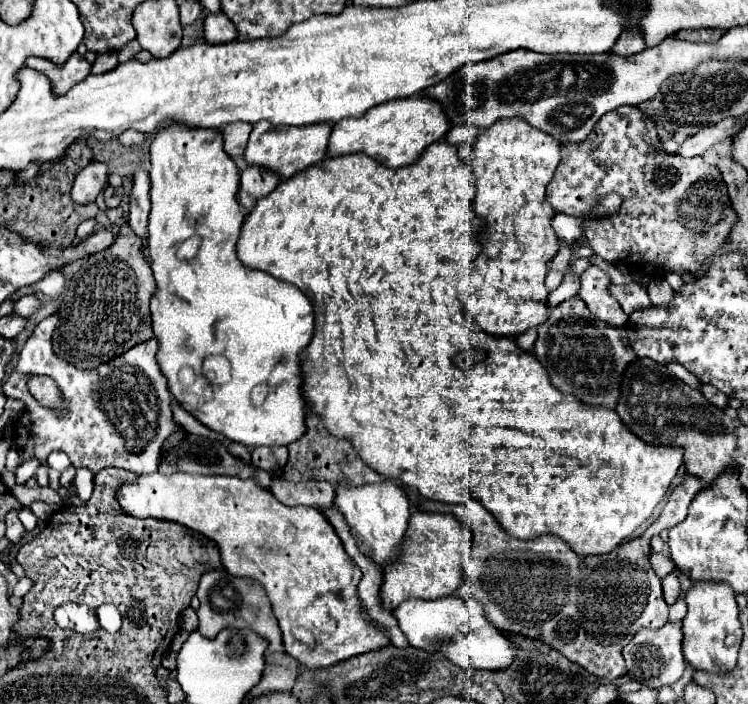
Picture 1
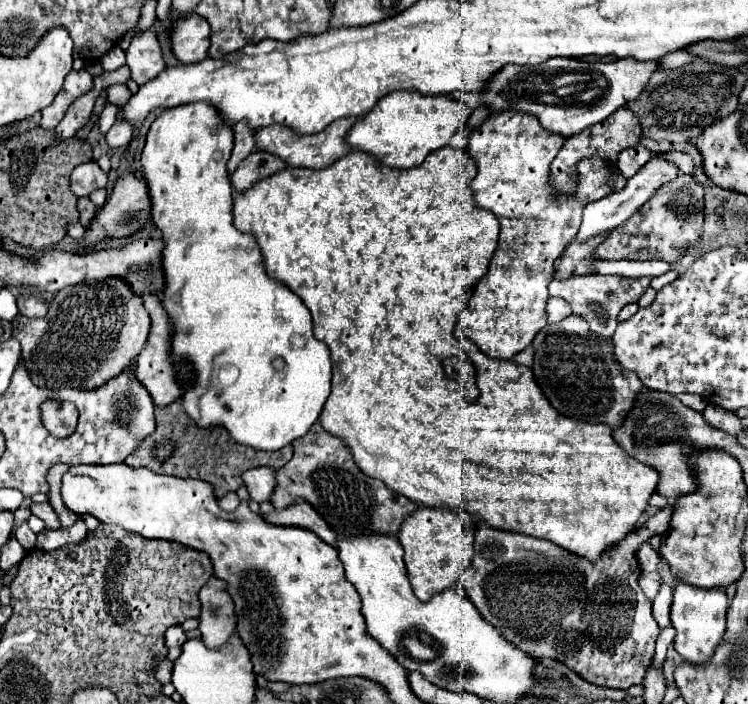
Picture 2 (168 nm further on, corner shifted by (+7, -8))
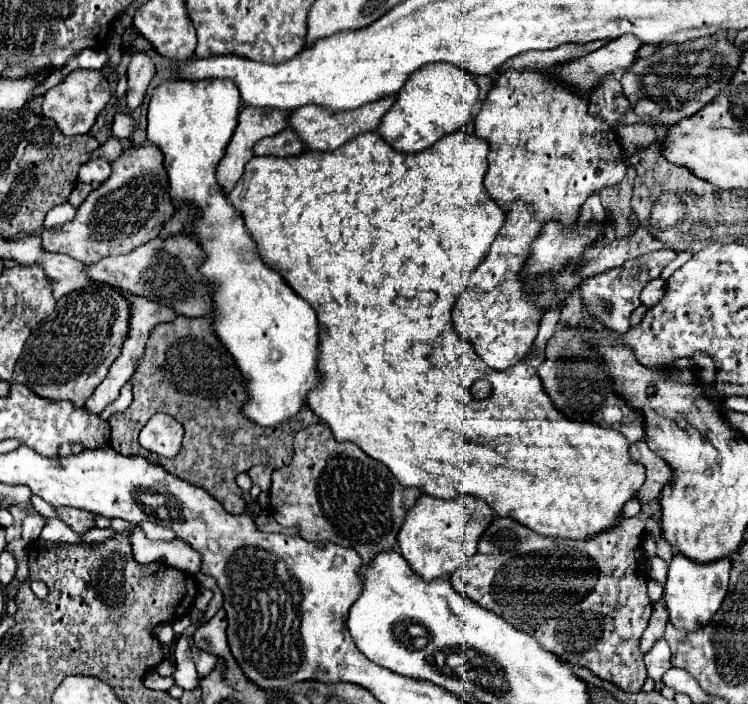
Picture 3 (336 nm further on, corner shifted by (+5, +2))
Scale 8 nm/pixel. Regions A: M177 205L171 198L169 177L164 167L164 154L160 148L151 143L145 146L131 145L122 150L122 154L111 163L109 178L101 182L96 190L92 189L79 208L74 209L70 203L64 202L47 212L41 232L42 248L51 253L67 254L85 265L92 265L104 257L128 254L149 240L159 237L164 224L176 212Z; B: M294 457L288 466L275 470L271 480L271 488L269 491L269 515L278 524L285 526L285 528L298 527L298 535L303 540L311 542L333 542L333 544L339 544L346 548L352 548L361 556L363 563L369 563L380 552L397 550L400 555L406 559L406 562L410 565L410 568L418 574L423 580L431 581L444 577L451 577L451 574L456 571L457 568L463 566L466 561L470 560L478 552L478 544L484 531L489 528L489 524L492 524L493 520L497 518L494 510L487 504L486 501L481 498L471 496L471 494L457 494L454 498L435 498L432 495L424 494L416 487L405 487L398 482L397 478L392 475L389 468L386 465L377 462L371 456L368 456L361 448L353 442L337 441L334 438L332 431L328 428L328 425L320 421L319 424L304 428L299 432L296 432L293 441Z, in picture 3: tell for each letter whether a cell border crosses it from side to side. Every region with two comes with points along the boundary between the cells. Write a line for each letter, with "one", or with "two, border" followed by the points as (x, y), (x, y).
A: two, border (76, 209), (74, 215), (65, 223), (44, 228)
B: two, border (423, 493), (405, 514), (397, 531), (395, 548)

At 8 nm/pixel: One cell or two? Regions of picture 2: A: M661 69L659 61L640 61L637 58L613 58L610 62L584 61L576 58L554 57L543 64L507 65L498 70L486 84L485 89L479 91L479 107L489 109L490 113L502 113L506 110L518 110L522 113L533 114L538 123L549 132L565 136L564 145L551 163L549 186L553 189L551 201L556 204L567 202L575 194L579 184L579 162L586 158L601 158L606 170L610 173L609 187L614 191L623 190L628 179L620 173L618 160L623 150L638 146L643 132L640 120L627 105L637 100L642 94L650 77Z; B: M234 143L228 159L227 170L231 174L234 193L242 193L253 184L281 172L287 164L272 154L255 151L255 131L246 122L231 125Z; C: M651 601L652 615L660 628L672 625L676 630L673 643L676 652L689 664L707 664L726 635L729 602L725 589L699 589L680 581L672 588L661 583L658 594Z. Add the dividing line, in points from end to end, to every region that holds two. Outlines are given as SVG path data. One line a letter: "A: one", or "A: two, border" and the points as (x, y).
A: two, border (626, 107), (619, 107), (603, 121), (565, 137)
B: two, border (254, 151), (237, 166), (231, 175)
C: two, border (673, 588), (669, 609), (671, 624)

